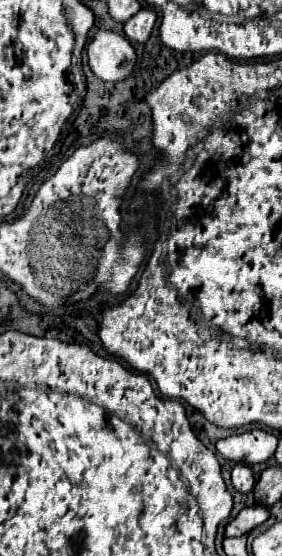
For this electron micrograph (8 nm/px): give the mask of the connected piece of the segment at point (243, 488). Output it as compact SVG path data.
M236 465L232 469L232 485L240 493L250 493L254 487L254 475L252 469L246 465Z

